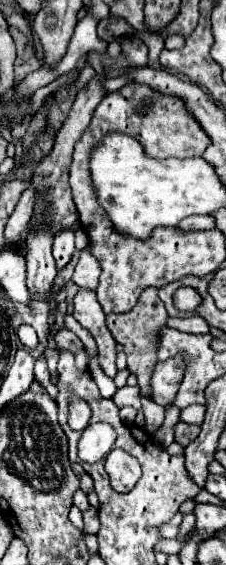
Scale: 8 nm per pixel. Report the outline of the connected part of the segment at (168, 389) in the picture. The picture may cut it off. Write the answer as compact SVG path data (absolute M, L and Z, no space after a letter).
M180 356L170 358L166 362L158 362L150 378L150 392L148 392L150 400L154 400L160 406L172 404L176 390L180 386L180 380L184 376L184 370L186 370L186 364Z

